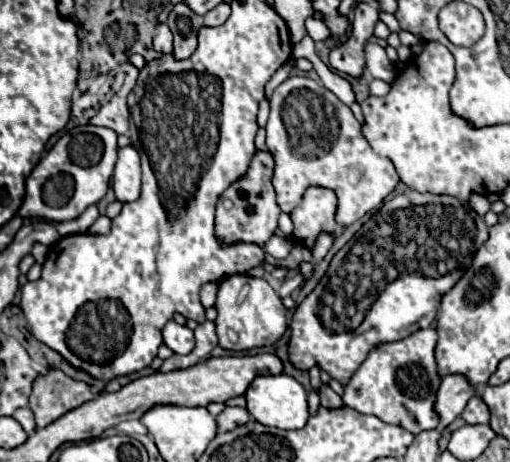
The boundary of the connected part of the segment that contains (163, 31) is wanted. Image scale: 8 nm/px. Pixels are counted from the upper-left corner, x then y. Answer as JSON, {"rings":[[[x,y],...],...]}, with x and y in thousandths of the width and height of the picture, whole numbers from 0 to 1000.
{"rings":[[[312,52],[308,56],[308,74],[300,82],[300,104],[312,113],[312,117],[331,117],[339,113],[339,74],[331,65],[327,52]]]}

